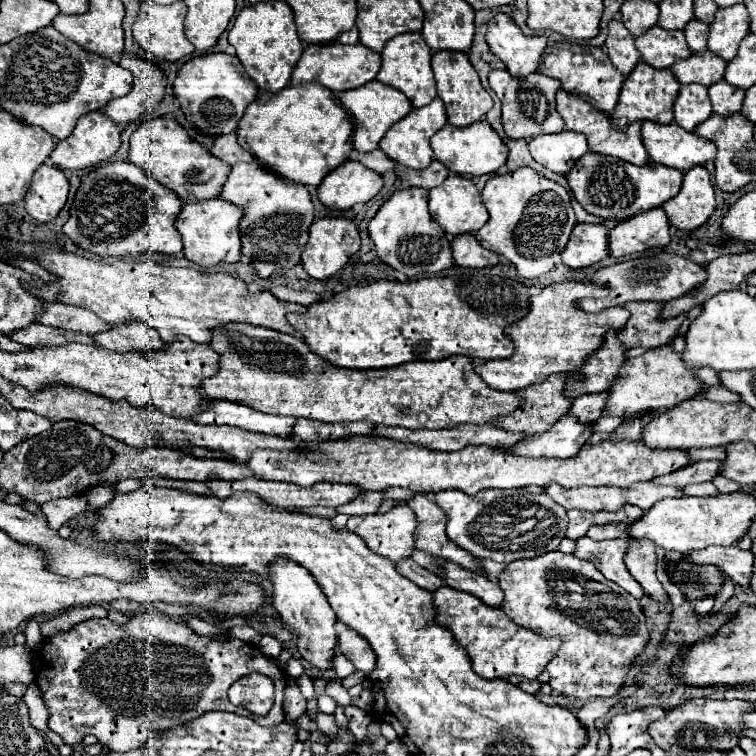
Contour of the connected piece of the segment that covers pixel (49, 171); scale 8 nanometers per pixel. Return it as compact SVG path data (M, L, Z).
M42 164L32 178L32 186L26 192L24 206L38 222L50 222L64 208L68 198L68 178L54 164Z

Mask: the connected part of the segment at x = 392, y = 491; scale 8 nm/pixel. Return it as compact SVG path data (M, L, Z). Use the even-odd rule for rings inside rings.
M388 487L383 491L384 501L388 499L395 500L407 500L412 496L415 496L416 493L412 492L409 488L400 488L400 487Z

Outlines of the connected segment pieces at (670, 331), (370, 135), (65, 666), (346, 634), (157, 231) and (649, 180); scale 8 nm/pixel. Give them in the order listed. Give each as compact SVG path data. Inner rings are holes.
M626 302L624 308L630 310L630 318L626 326L618 332L618 342L626 348L664 346L676 336L684 320L684 316L658 320L662 302Z
M372 80L368 84L364 84L362 88L354 88L354 90L346 90L340 96L342 106L346 108L346 112L352 116L354 120L354 148L358 152L372 152L374 148L378 148L378 142L384 138L384 132L398 120L402 120L410 110L412 104L410 100L406 100L406 96L402 92L398 92L396 88L390 88L378 80Z
M148 610L142 614L128 616L124 626L110 622L108 618L86 620L76 624L68 632L60 632L52 636L48 642L42 642L34 650L34 676L42 690L42 698L46 708L50 710L48 728L62 736L62 740L70 746L80 744L86 734L94 734L100 744L110 748L110 752L130 752L134 748L142 748L154 734L160 736L164 730L170 730L178 724L186 724L196 720L198 716L210 710L228 710L238 712L252 718L260 726L276 726L284 722L284 690L286 676L284 670L276 664L274 658L266 656L256 644L228 638L208 638L190 630L184 622L176 622L174 618ZM260 672L272 678L274 682L274 706L266 716L256 716L244 710L232 710L228 702L228 688L242 676Z
M346 628L340 636L338 636L338 648L340 652L354 664L354 668L358 672L370 674L372 668L376 666L376 654L370 648L370 644L366 642L366 638L362 638L358 632L354 632L352 628Z
M110 162L104 164L82 178L82 184L76 192L74 204L70 208L70 218L64 224L64 234L74 240L80 248L98 254L98 256L130 256L146 252L164 252L164 254L182 254L182 238L174 228L182 202L166 186L158 184L148 172L142 172L132 162Z
M586 152L582 156L582 160L578 160L574 164L574 168L568 172L566 180L570 184L570 190L574 192L574 198L582 204L582 208L586 212L600 216L604 220L620 222L620 220L626 220L640 212L662 206L666 200L676 196L680 192L682 176L684 174L680 170L668 168L662 164L654 164L654 168L652 166L634 166L634 164L614 158L614 156Z

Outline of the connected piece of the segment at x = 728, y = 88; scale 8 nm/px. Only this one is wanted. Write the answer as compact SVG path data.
M720 80L708 88L708 96L712 100L712 108L720 116L730 116L740 112L742 100L744 100L744 90L734 88L726 80Z

